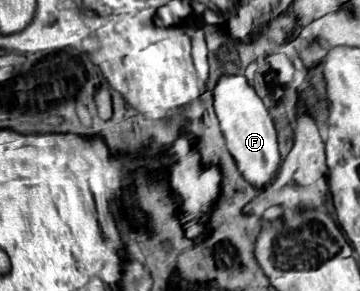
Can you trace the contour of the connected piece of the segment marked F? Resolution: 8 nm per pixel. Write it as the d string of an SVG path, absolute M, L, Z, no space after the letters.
M222 76L214 88L214 110L238 172L254 190L266 190L280 174L280 150L276 128L264 102L244 76Z

